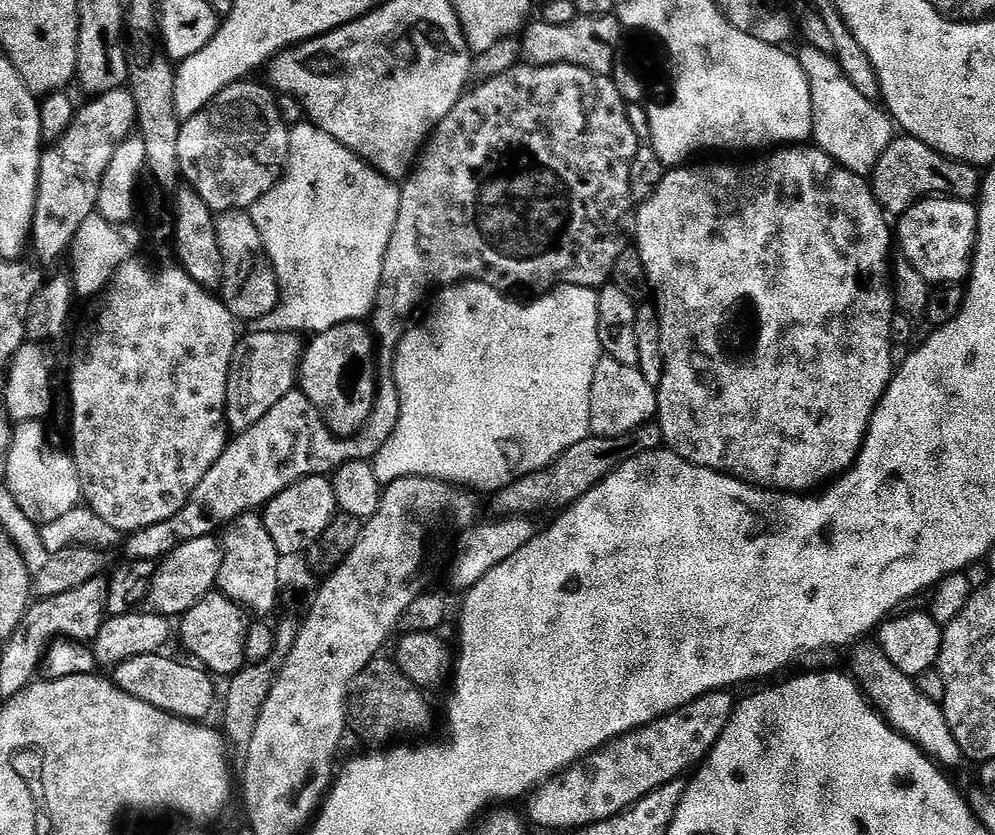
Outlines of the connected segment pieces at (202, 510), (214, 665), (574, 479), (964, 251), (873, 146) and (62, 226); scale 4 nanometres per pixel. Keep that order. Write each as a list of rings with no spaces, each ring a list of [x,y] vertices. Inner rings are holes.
[[[391,363],[384,364],[378,368],[378,387],[376,390],[376,401],[372,405],[372,412],[368,415],[364,427],[354,436],[341,438],[335,436],[324,423],[324,418],[320,411],[306,398],[306,394],[299,390],[293,390],[286,394],[286,398],[281,398],[268,413],[254,426],[244,429],[243,432],[233,435],[224,446],[224,452],[206,470],[206,478],[198,482],[198,486],[190,494],[188,504],[174,518],[166,522],[158,522],[154,526],[146,526],[142,530],[131,533],[127,537],[129,557],[132,560],[155,560],[168,556],[178,546],[190,542],[194,538],[206,538],[216,536],[221,530],[228,527],[232,520],[244,516],[247,512],[263,509],[269,504],[279,492],[286,490],[294,482],[306,476],[328,476],[335,473],[336,469],[348,460],[371,461],[376,455],[376,451],[385,444],[398,424],[398,414],[400,413],[400,395],[396,390],[396,377]]]
[[[213,590],[202,597],[190,611],[184,613],[178,624],[178,640],[180,636],[181,646],[193,656],[191,659],[200,668],[207,670],[216,678],[219,678],[219,676],[231,678],[246,664],[244,659],[245,635],[248,632],[249,621],[244,620],[244,616],[246,617],[245,609],[241,608],[239,604],[235,604],[230,598],[226,598],[223,592]]]
[[[649,422],[625,433],[624,436],[593,436],[578,442],[578,446],[570,446],[550,466],[538,470],[534,474],[526,474],[521,480],[515,480],[500,492],[495,493],[496,508],[501,517],[537,514],[543,508],[563,510],[582,498],[595,484],[611,474],[618,465],[635,456],[652,454],[661,447],[662,437],[659,423]]]
[[[925,198],[904,211],[899,220],[894,236],[900,239],[903,259],[912,264],[929,285],[952,286],[955,280],[963,281],[969,275],[978,231],[975,203],[951,198]]]
[[[801,47],[798,59],[810,82],[812,95],[812,140],[815,147],[838,161],[856,176],[867,177],[875,170],[880,156],[894,139],[893,121],[879,103],[862,98],[850,86],[846,74],[838,66],[836,57],[817,48]]]
[[[104,92],[89,101],[77,107],[76,116],[54,146],[45,147],[40,154],[30,248],[44,260],[56,260],[69,251],[78,226],[96,212],[100,180],[106,174],[106,166],[110,166],[110,158],[114,158],[114,150],[136,128],[136,107],[131,92]]]

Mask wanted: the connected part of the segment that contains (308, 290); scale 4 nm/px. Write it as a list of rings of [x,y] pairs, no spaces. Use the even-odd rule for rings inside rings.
[[[305,122],[295,125],[290,131],[290,154],[288,155],[288,167],[284,169],[284,177],[271,188],[266,195],[258,198],[258,202],[252,205],[250,211],[254,218],[254,226],[258,226],[258,234],[262,234],[262,242],[266,254],[272,263],[272,269],[276,272],[276,281],[280,287],[280,303],[270,314],[266,314],[261,320],[251,321],[250,328],[253,332],[294,332],[297,334],[315,334],[325,332],[339,324],[359,321],[368,318],[376,307],[376,292],[380,289],[382,278],[382,266],[386,258],[386,250],[390,246],[390,238],[394,234],[394,222],[398,222],[398,206],[400,205],[400,188],[397,181],[388,180],[376,169],[370,167],[366,161],[361,160],[355,152],[352,152],[342,142],[338,142],[326,130],[318,125]]]

